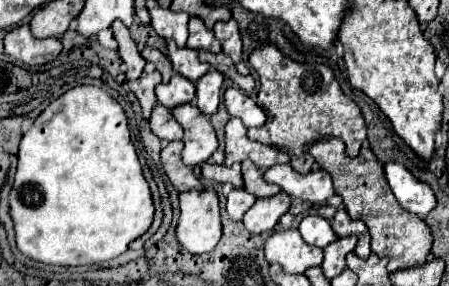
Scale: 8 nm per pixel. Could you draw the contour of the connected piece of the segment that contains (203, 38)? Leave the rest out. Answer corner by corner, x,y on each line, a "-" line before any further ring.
195,16
189,20
189,40
187,40
187,48
221,52
221,44
213,36
213,32
207,30
205,24
203,24
203,20
201,18
195,18

